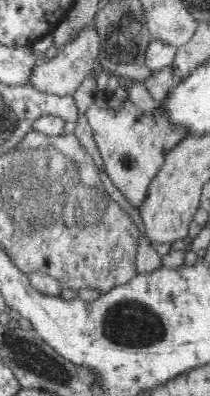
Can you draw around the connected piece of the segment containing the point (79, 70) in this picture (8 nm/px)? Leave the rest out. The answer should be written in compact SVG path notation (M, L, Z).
M93 25L87 29L79 30L74 39L64 45L59 55L54 56L48 63L38 65L32 70L31 85L44 93L60 97L72 96L73 93L76 93L76 89L82 85L84 77L93 70L100 53L100 45L100 37Z

